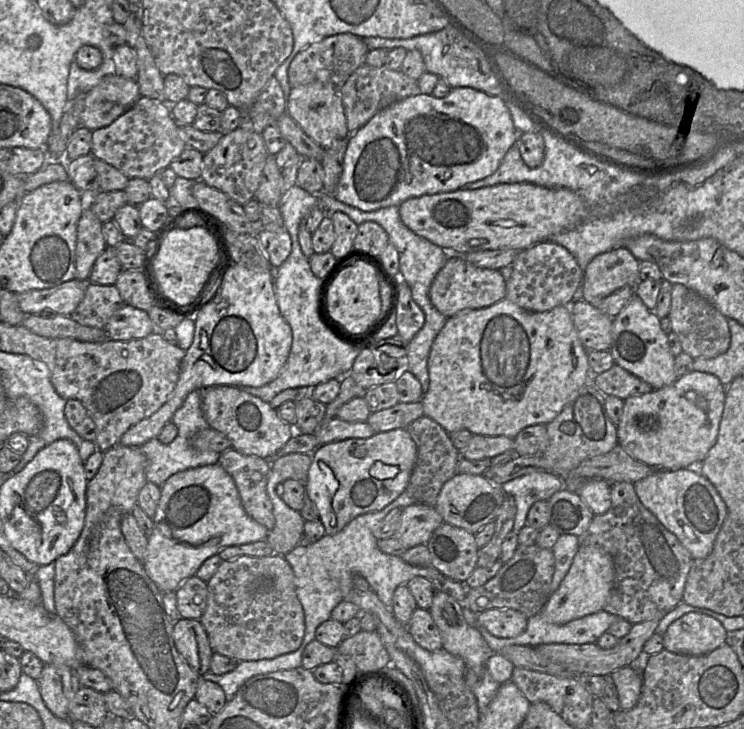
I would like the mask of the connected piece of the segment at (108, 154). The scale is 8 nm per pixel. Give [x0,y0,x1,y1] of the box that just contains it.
[91,96,187,180]

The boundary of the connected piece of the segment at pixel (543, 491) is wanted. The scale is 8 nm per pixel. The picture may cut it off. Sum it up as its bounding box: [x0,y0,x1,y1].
[501,471,564,533]

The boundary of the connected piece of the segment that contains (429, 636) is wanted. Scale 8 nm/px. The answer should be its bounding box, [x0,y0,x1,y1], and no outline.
[407,607,442,651]

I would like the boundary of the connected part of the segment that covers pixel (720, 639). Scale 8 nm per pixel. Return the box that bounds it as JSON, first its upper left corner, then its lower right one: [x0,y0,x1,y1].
[663,612,727,655]

